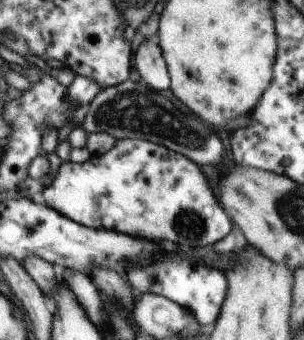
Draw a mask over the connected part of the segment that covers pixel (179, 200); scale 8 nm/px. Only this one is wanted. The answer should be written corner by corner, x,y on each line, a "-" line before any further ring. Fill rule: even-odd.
119,139
107,154
91,156
84,163
66,162
60,167
55,180
39,196
51,208
57,209
74,221
93,228
114,230
129,236
153,238
183,249
211,247
233,230
232,218
217,204
207,178
183,154
165,146
141,139

